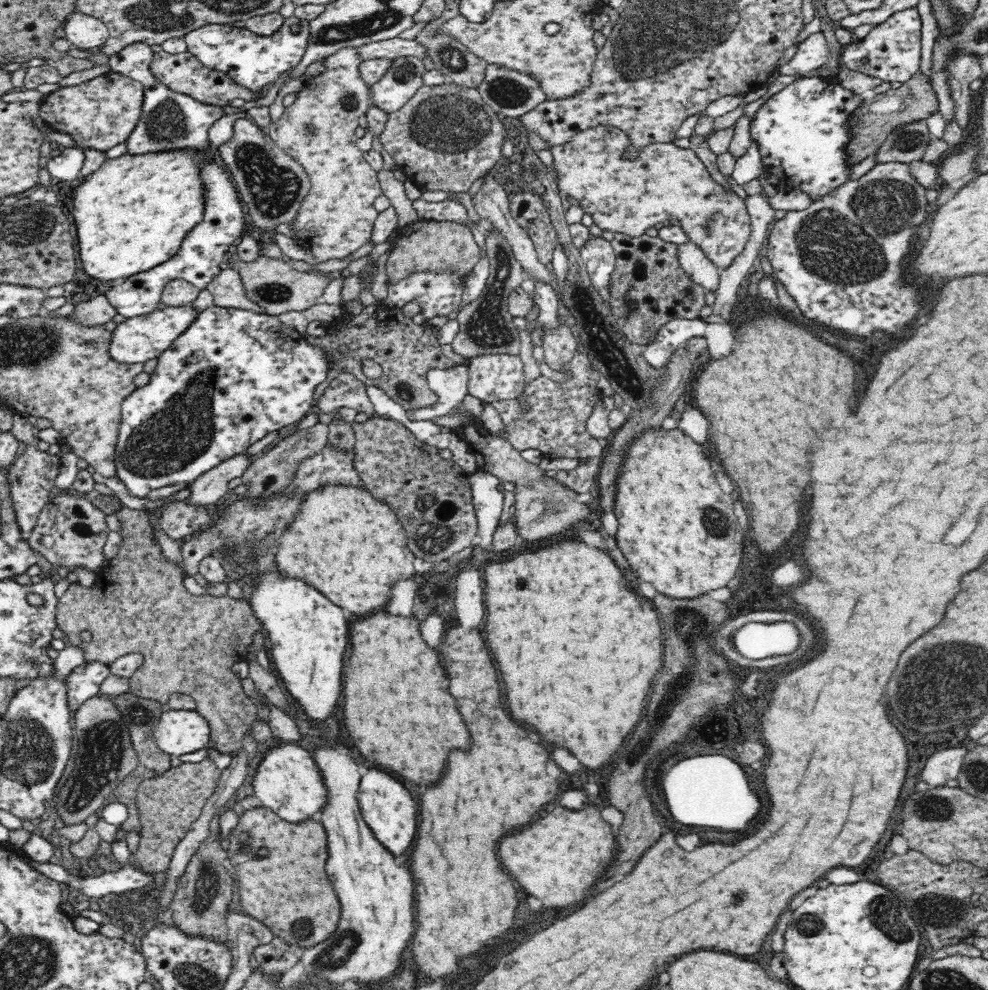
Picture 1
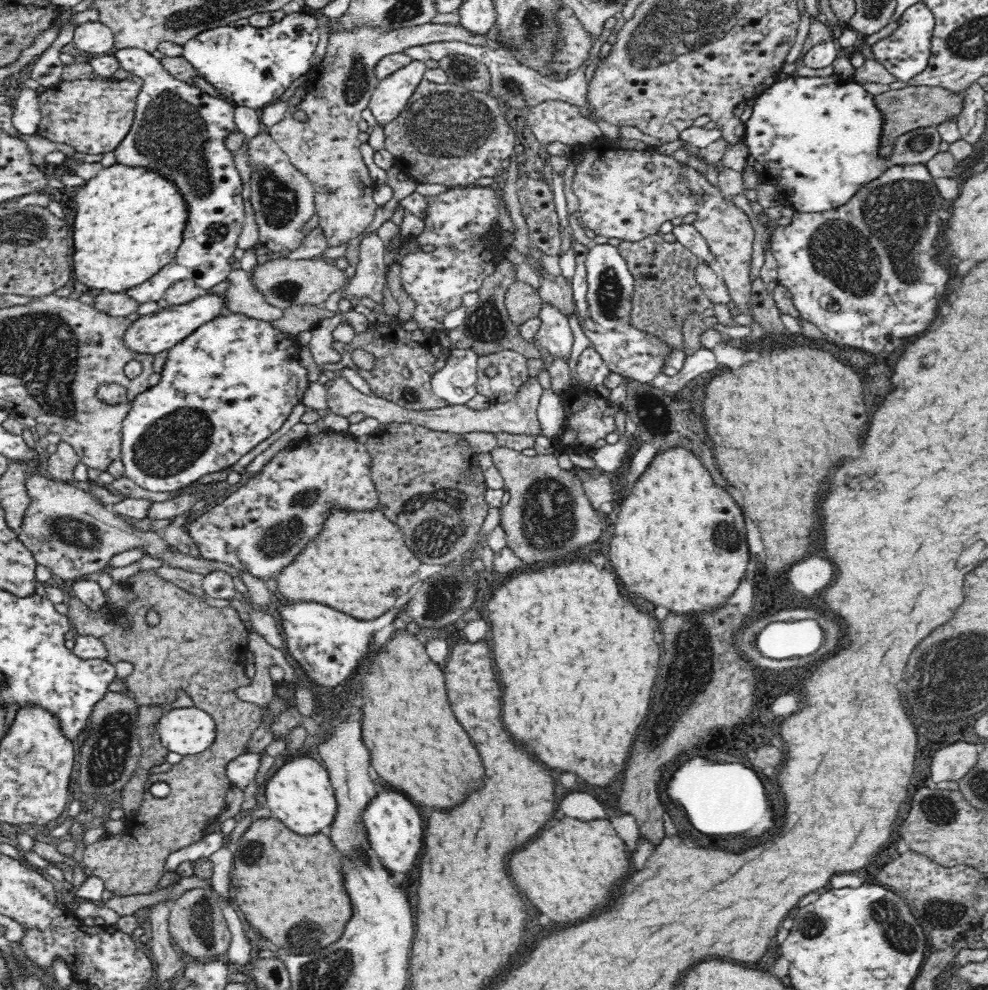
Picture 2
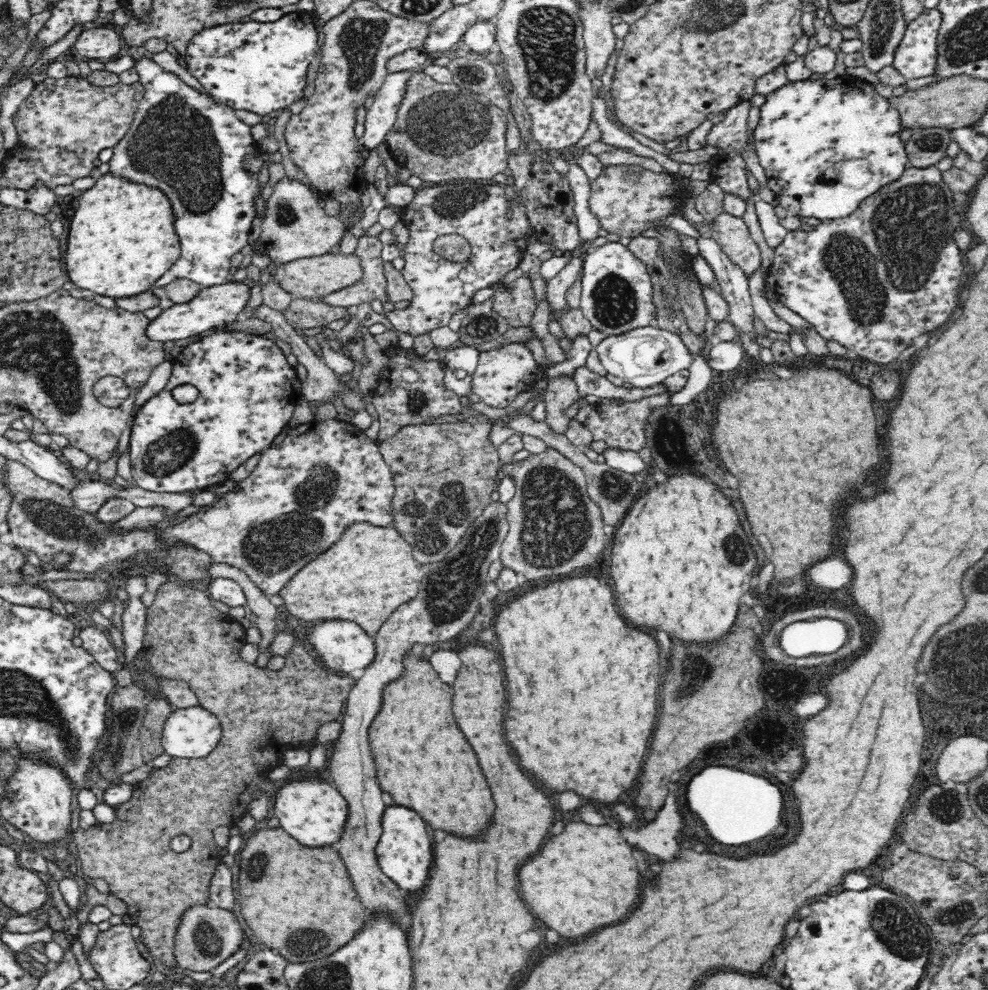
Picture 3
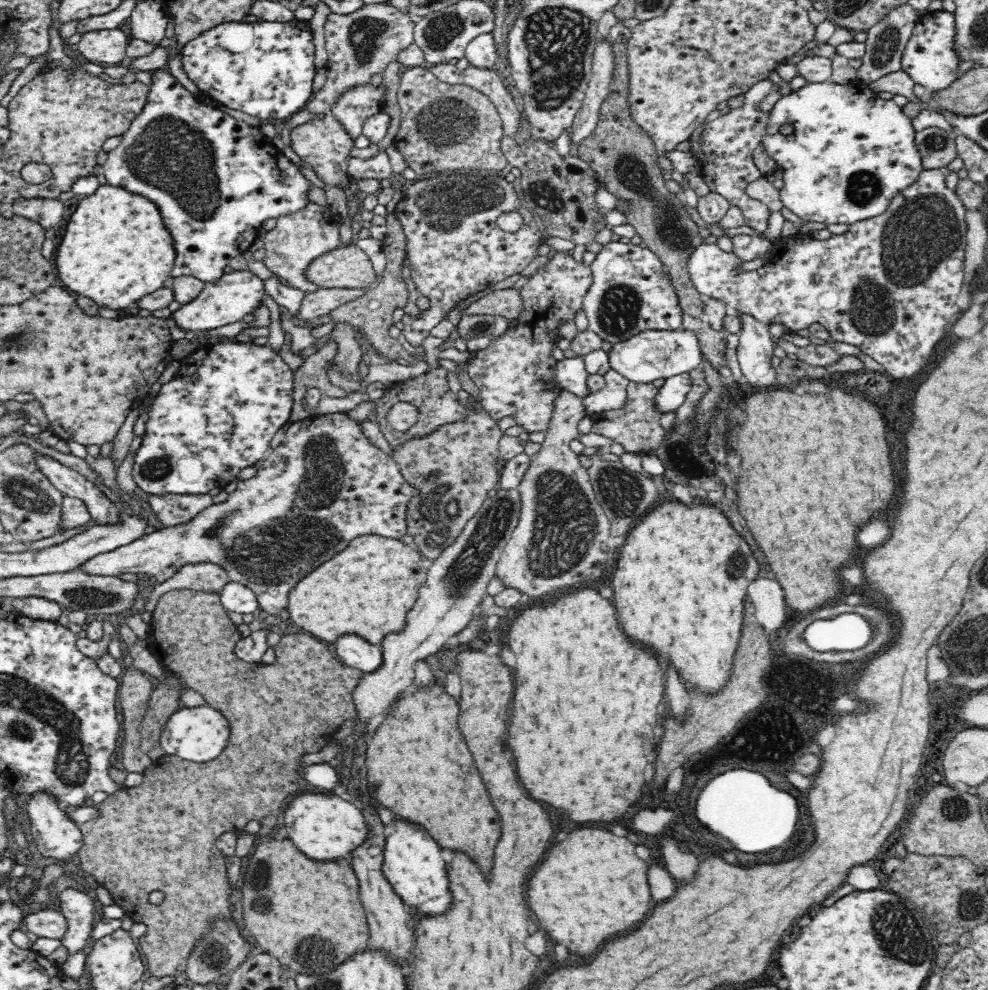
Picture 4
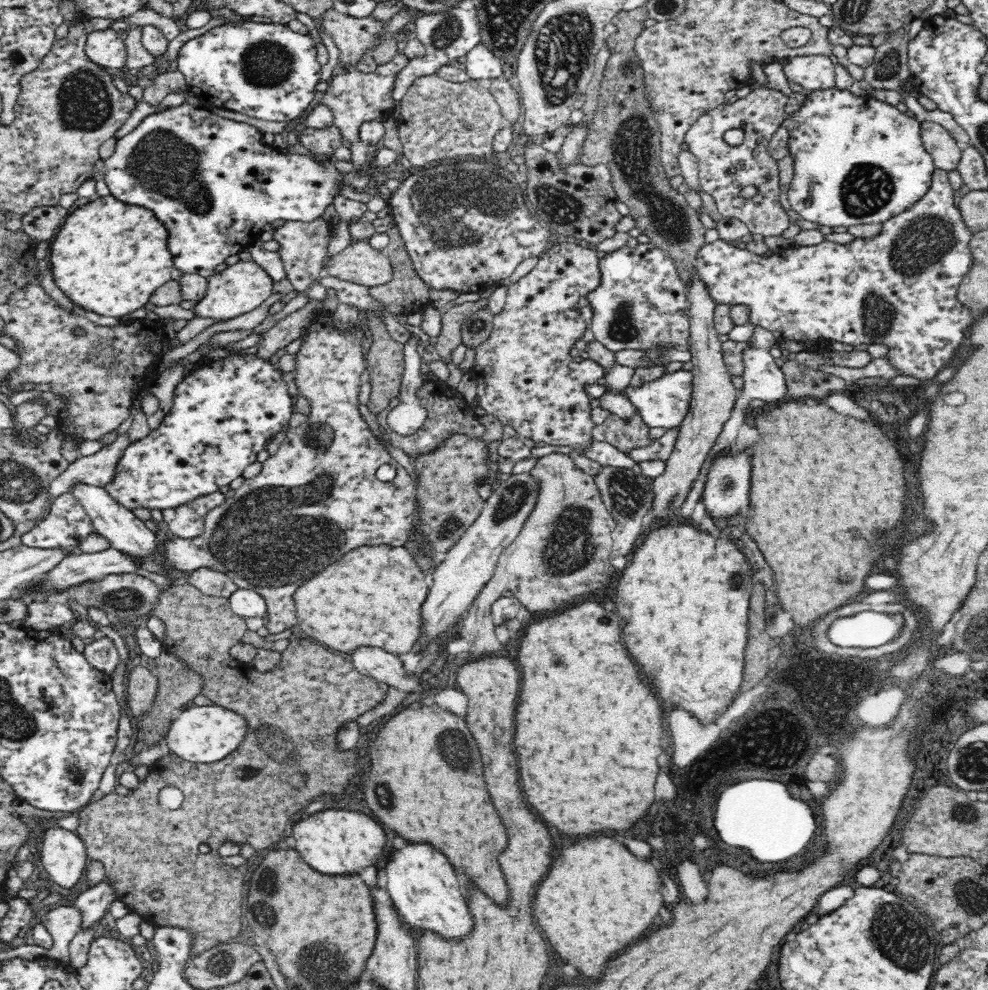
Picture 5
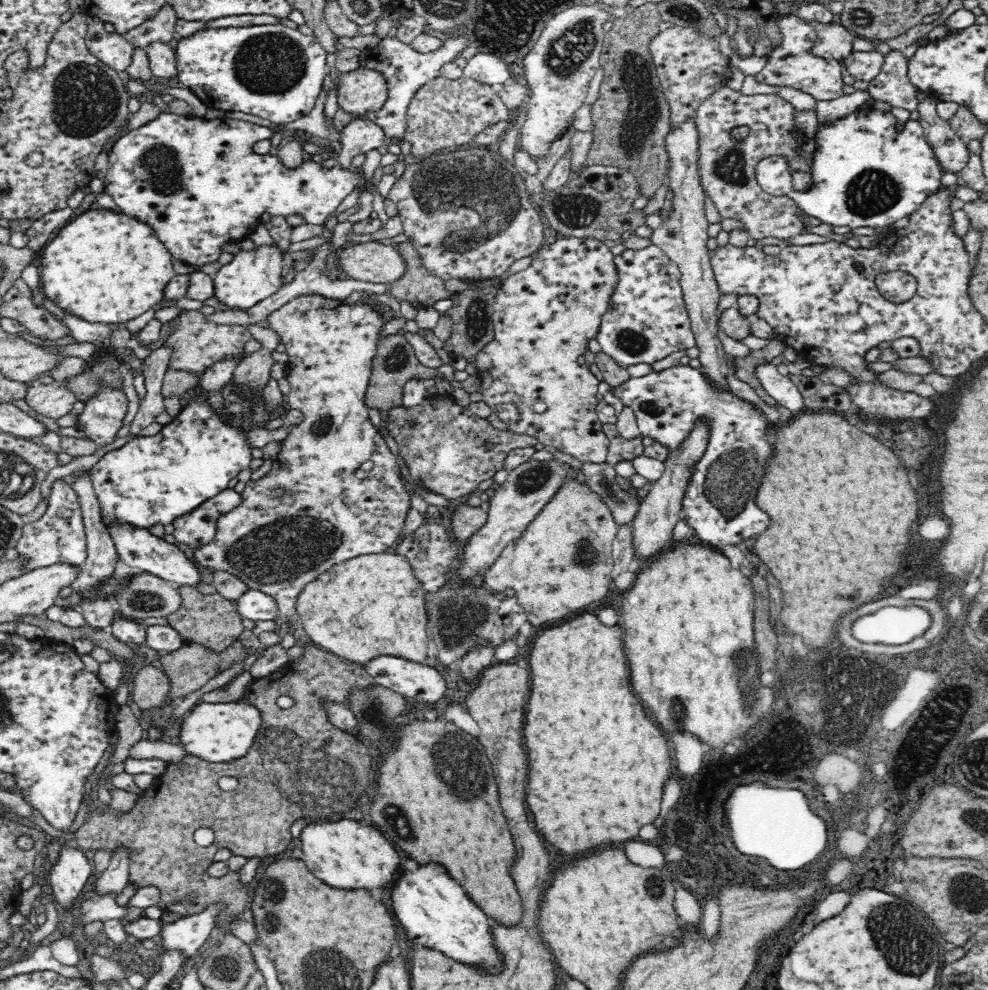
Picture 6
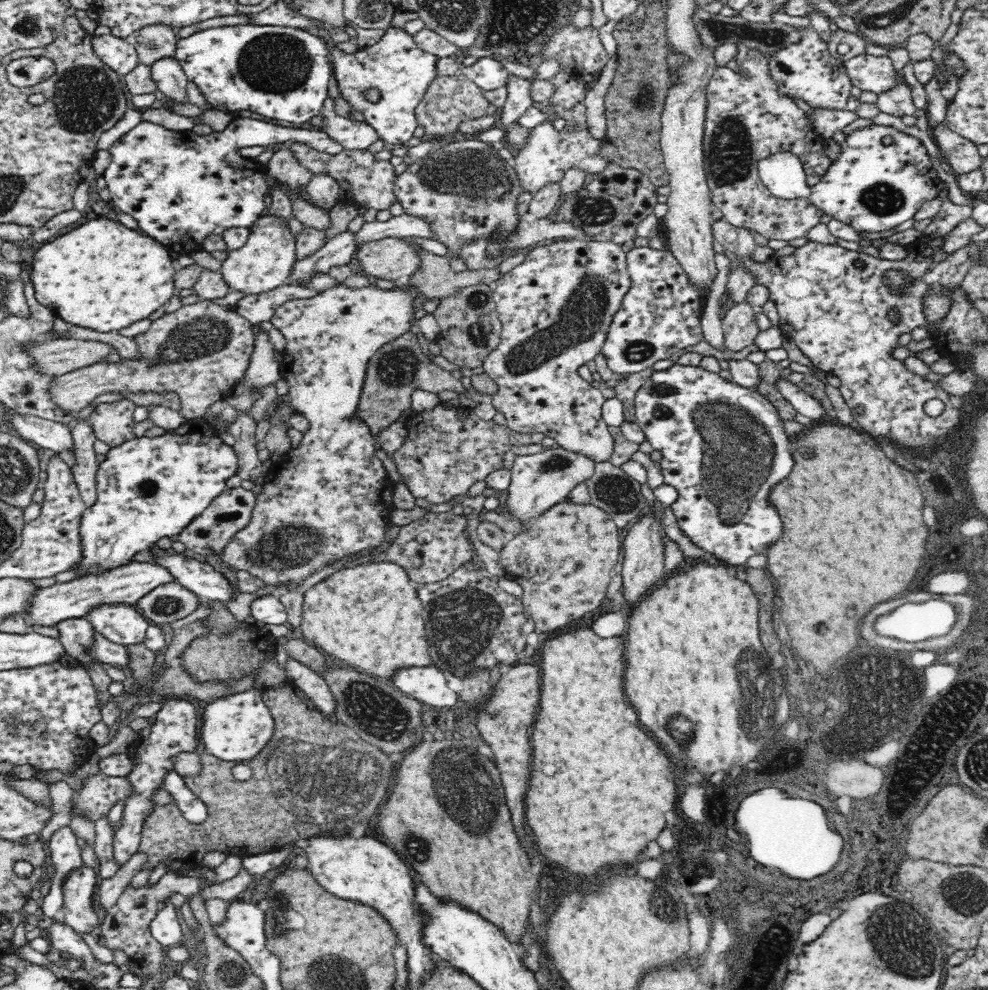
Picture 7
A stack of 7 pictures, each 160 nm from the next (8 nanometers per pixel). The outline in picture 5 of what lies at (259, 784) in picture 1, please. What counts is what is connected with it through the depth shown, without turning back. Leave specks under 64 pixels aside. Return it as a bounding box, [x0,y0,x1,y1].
[292,809,386,875]

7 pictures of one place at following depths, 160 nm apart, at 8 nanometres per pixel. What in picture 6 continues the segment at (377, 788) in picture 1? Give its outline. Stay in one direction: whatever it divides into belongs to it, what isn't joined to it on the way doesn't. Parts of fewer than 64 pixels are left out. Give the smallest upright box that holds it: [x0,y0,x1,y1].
[388,864,502,974]

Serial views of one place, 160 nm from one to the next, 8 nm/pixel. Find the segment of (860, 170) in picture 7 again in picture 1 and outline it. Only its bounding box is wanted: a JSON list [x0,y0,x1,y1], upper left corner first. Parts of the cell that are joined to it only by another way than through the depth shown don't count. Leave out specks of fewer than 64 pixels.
[750,74,862,199]

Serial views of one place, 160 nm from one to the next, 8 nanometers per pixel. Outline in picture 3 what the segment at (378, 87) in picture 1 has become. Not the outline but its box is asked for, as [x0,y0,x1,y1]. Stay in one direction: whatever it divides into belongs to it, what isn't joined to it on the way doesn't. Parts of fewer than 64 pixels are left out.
[359,71,414,151]

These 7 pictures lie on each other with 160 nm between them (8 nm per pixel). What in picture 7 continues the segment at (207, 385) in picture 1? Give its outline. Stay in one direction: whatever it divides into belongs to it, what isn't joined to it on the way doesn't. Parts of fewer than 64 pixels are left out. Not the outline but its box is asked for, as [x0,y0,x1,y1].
[80,420,237,574]

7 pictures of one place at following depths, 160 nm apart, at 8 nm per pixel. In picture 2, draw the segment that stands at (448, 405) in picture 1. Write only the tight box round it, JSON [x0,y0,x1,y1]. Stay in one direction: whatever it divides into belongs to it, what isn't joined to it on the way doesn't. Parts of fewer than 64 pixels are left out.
[430,349,478,405]

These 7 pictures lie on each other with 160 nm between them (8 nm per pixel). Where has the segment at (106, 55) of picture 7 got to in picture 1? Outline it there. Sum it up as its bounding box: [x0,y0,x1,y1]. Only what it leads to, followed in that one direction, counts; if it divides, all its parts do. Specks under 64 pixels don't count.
[63,10,109,50]

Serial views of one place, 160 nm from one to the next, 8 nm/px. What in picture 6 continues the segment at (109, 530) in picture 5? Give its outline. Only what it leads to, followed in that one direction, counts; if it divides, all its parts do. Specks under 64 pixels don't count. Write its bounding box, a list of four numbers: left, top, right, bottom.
[108,526,200,586]

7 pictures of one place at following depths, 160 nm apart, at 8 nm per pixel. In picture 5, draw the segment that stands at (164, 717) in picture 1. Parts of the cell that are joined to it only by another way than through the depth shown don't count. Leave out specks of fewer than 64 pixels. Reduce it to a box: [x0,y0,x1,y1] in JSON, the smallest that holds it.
[164,706,246,763]

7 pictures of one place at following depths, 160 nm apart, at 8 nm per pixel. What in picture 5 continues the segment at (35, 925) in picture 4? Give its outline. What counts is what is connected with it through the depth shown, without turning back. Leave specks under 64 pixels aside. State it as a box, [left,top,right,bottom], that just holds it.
[38,902,80,965]

